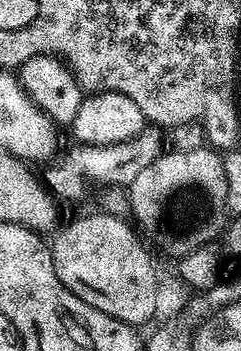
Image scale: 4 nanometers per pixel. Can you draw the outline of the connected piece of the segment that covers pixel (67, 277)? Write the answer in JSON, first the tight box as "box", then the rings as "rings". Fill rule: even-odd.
{"box":[50,214,160,328],"rings":[[[88,214],[85,218],[74,219],[64,231],[61,229],[55,235],[57,238],[51,239],[50,249],[58,280],[62,280],[62,284],[66,284],[66,288],[70,288],[74,296],[86,300],[86,304],[98,308],[98,312],[106,312],[106,316],[114,316],[126,324],[140,328],[143,327],[143,322],[150,321],[156,314],[156,301],[160,298],[160,278],[152,263],[153,251],[144,247],[145,239],[129,226],[112,214]]]}

